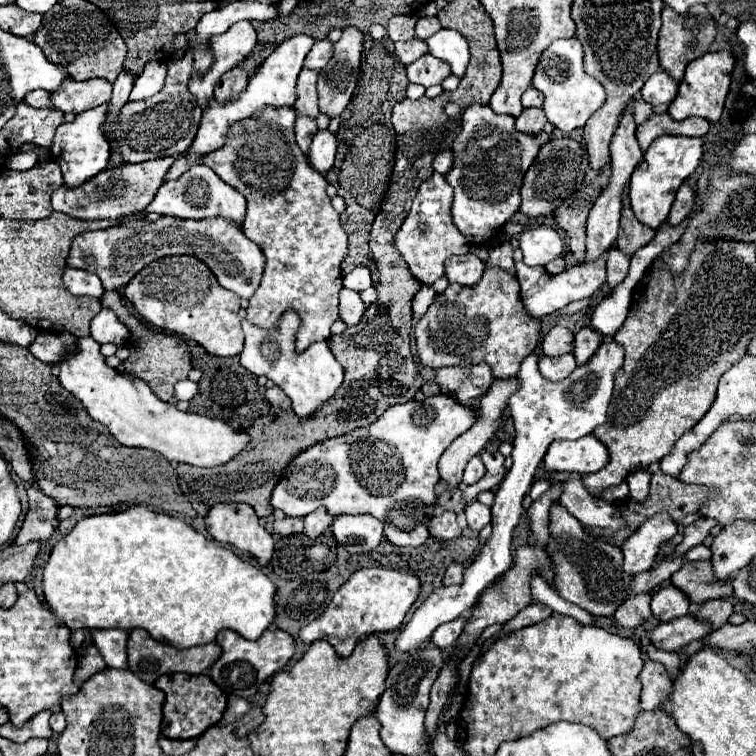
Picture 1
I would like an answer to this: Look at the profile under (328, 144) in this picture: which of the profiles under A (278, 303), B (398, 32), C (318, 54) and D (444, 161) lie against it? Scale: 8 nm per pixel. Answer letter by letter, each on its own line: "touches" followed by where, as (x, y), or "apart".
A: touches (311, 167)
B: apart
C: apart
D: apart

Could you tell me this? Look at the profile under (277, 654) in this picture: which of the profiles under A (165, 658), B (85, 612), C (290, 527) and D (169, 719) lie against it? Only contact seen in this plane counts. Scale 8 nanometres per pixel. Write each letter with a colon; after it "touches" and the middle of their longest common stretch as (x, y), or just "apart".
A: touches (218, 657)
B: touches (240, 634)
C: apart
D: touches (216, 684)

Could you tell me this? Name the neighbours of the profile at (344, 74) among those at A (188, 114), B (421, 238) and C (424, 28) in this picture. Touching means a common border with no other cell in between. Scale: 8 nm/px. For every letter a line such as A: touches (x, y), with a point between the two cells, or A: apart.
A: apart
B: apart
C: apart

